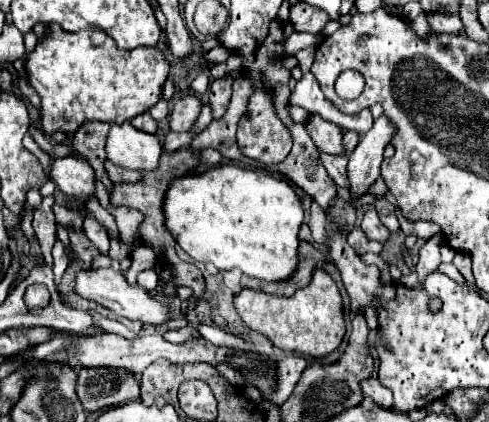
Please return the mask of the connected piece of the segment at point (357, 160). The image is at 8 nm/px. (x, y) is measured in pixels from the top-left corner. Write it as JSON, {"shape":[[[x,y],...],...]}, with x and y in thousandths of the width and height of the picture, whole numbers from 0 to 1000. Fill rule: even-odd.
{"shape":[[[775,275],[763,303],[738,322],[738,336],[714,365],[710,412],[714,412],[718,460],[726,464],[746,460],[746,450],[775,422],[783,355],[800,336],[804,318],[808,318],[804,289],[796,289],[796,280],[787,275]]]}

